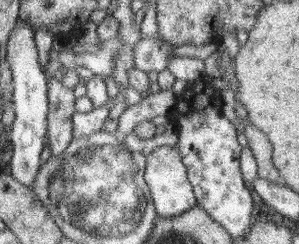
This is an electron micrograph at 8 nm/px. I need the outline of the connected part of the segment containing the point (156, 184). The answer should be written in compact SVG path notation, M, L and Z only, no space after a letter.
M162 145L147 155L145 165L145 183L150 189L155 217L170 217L180 215L197 204L192 184L187 177L187 168L180 158L178 147Z

